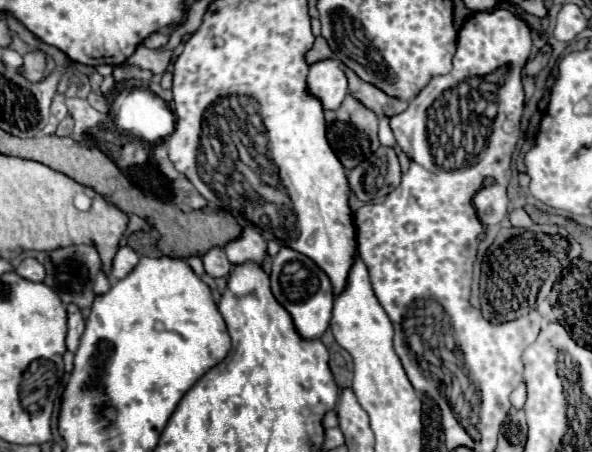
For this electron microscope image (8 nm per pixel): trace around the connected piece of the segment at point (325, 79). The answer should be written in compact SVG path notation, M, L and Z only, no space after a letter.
M333 58L311 64L307 76L307 88L317 96L325 110L335 110L347 96L347 76Z

